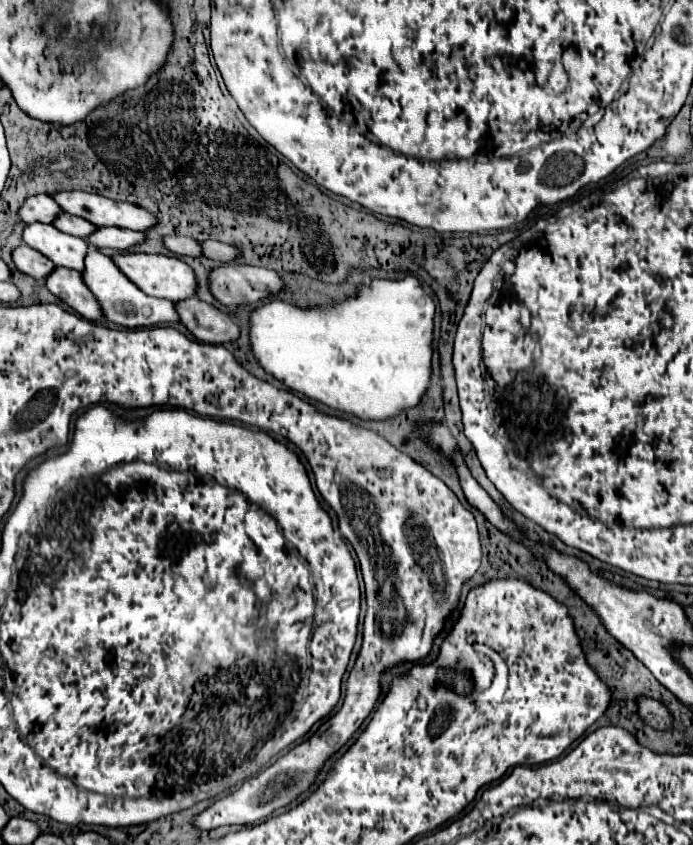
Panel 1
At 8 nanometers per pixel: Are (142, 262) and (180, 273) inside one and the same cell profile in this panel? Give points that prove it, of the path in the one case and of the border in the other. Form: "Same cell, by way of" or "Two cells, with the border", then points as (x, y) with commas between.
Same cell, by way of (179, 273)

